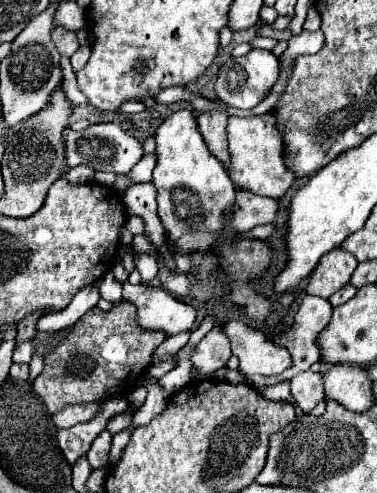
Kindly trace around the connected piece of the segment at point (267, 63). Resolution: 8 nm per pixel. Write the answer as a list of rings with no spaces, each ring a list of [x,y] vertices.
[[[252,49],[250,53],[242,57],[230,57],[218,73],[216,81],[216,95],[220,101],[224,101],[228,107],[236,109],[252,109],[256,107],[270,91],[270,87],[278,81],[280,67],[278,67],[278,57],[272,51],[264,49]]]

